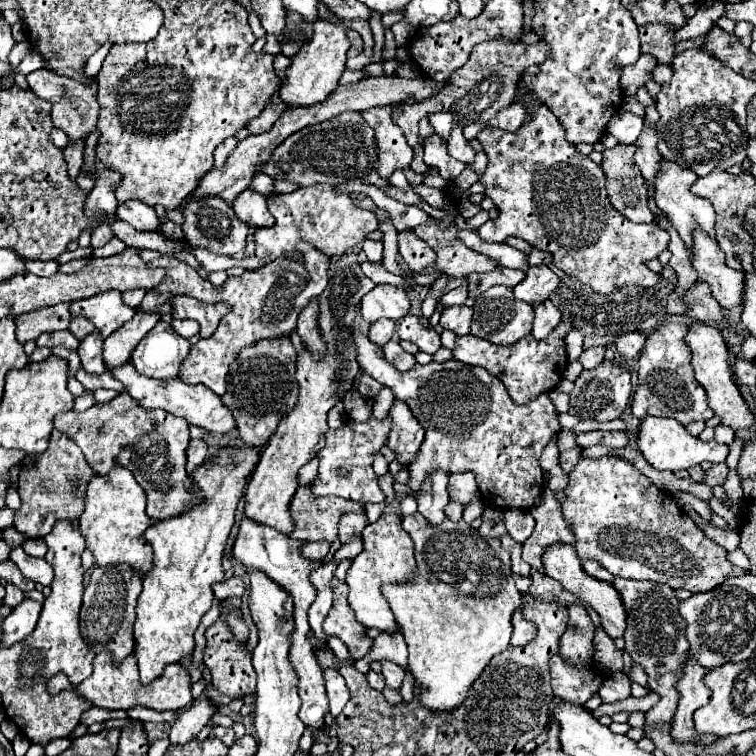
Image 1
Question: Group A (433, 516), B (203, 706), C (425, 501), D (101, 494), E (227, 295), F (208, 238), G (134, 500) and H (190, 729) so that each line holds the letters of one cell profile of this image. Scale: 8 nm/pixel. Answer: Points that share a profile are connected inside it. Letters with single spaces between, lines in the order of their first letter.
A C
B H
D G
E
F

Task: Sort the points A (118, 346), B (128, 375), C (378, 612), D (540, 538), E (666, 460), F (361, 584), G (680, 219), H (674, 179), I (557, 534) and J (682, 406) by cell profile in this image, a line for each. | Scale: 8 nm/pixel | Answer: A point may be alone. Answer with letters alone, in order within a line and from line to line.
A
B
C F
D I
E
G H
J

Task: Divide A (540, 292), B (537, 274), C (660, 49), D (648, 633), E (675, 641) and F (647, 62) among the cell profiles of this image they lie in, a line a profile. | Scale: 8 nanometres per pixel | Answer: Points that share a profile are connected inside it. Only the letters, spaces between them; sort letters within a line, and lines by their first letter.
A B
C
D E
F

